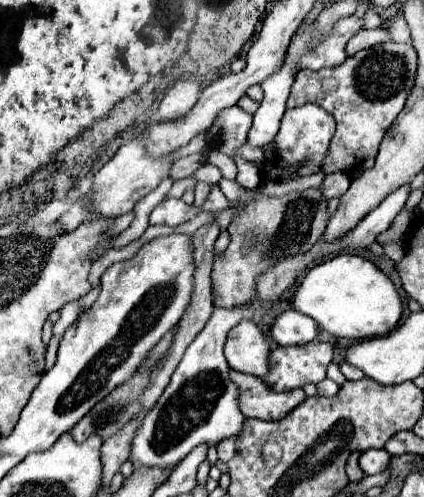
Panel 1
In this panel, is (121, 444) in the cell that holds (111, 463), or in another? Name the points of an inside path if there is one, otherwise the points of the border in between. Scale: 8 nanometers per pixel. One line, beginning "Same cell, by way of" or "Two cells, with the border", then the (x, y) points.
Same cell, by way of (114, 452)

